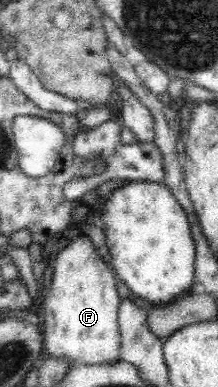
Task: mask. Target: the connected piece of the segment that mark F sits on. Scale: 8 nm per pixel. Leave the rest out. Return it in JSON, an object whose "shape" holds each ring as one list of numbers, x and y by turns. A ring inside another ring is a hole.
{"shape":[[88,236,72,240,57,253,54,264,54,278,50,291,42,294,41,329,45,355,56,358,67,358,71,362,82,364,100,364,100,362,118,362,121,335,117,323,120,294,117,290,117,277,108,262,100,255,98,249]]}

